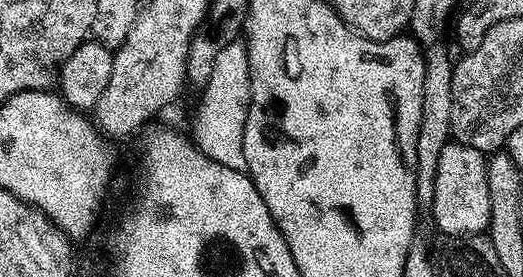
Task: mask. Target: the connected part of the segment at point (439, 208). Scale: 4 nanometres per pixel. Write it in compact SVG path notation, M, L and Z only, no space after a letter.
M448 142L437 158L437 178L433 186L433 202L429 215L444 232L444 237L478 236L489 226L488 157L473 146Z

